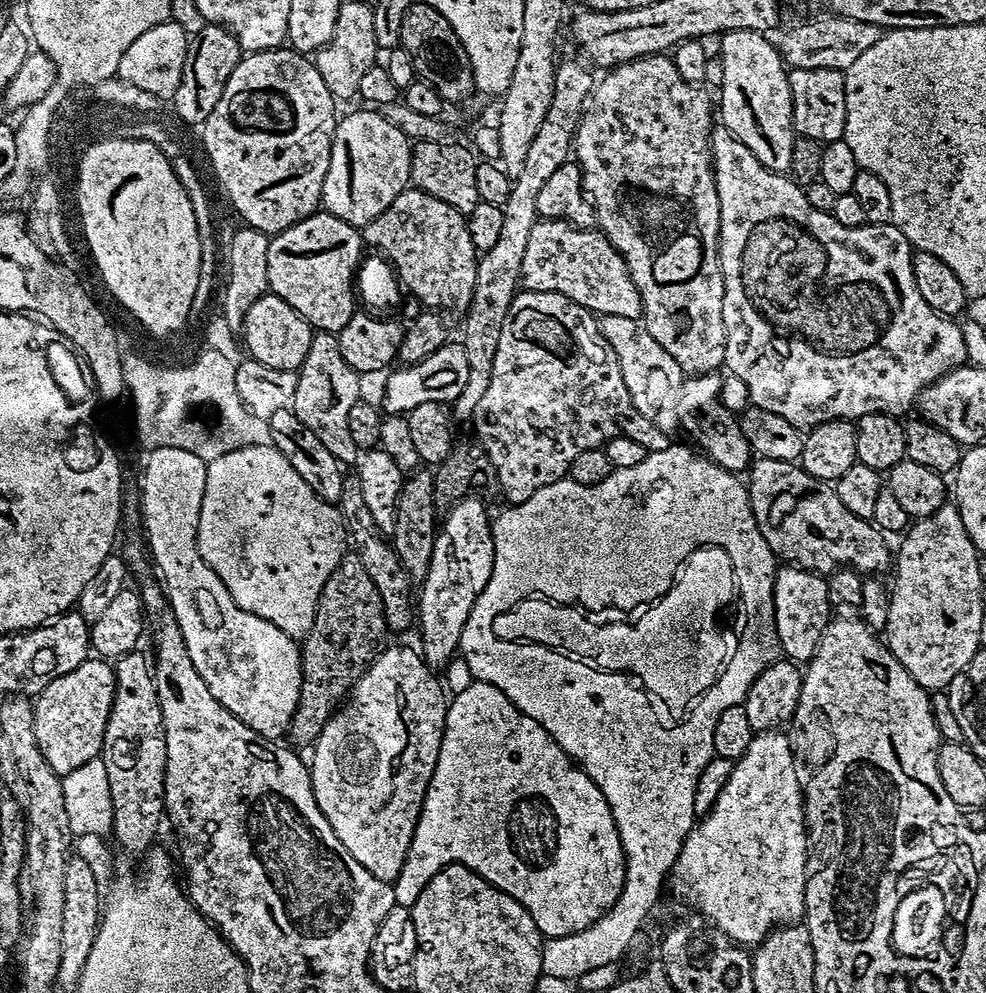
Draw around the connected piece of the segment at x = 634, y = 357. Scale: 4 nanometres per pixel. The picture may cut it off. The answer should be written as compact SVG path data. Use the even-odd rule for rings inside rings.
M606 315L599 319L600 332L618 358L619 369L622 370L622 380L634 408L652 424L669 436L682 426L682 416L674 405L680 388L685 382L681 366L653 337L645 330L640 320Z

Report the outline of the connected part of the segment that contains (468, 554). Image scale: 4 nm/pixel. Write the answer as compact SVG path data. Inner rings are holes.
M480 498L459 500L447 509L448 517L443 517L436 534L430 570L418 588L418 651L433 670L446 667L452 655L457 655L462 626L466 626L466 618L494 570L492 520L484 513L483 502L476 499Z

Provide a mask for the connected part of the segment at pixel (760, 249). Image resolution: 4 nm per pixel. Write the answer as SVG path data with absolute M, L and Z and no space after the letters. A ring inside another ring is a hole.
M723 126L712 129L712 169L716 172L716 189L720 202L720 265L724 279L724 297L722 298L722 322L726 322L726 358L727 371L738 375L746 382L749 398L755 407L770 410L786 418L794 427L801 430L816 428L827 420L861 420L866 414L890 414L897 418L909 415L908 411L917 407L924 392L946 373L955 368L963 368L968 356L968 344L964 341L964 332L956 325L955 319L935 312L922 298L915 281L912 265L913 247L911 242L898 230L896 225L863 224L857 228L842 226L832 217L831 212L816 210L807 200L805 189L783 172L772 172L737 138Z

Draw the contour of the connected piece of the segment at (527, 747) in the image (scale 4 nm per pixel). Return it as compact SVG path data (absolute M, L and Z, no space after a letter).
M481 680L468 682L468 685L456 697L451 697L448 700L442 746L438 750L438 762L434 766L430 786L424 795L424 809L420 811L414 838L410 842L410 850L406 854L406 862L402 862L402 870L392 884L397 904L411 909L412 904L418 902L418 894L422 894L426 882L430 882L430 878L434 878L434 874L438 874L438 870L451 864L461 864L474 870L499 892L504 892L510 898L518 901L534 918L540 935L544 938L569 936L578 930L586 930L594 922L598 922L598 918L602 918L602 914L606 914L612 909L614 902L622 894L624 885L622 842L610 806L606 802L606 798L602 798L602 790L598 790L598 786L594 786L592 779L581 770L579 764L566 755L562 746L558 746L558 742L554 742L554 738L550 738L550 734L546 734L546 730L542 730L542 726L538 726L538 722L534 722L534 718L522 714L522 710L518 710L518 706L514 706L514 702L510 702L510 698L506 698L506 694L502 694L502 690L498 690L498 686L487 684Z

